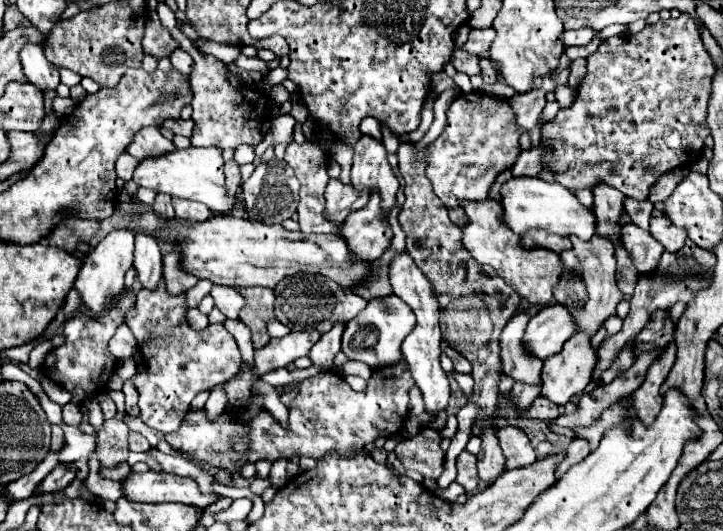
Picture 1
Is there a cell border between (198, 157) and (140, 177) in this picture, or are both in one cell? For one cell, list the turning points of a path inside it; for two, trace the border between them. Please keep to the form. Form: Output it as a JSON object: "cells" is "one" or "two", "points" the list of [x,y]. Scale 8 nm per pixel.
{"cells":"one","points":[[167,165]]}

